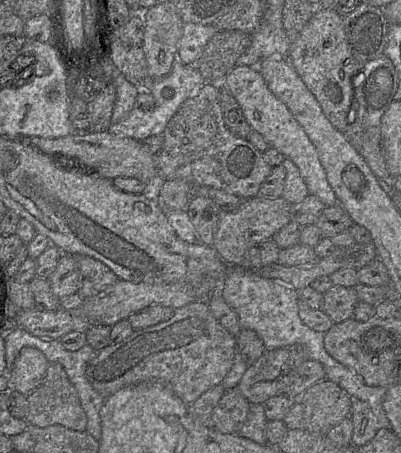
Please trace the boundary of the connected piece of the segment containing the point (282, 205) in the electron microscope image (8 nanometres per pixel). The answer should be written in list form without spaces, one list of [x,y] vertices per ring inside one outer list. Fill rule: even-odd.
[[[259,194],[247,199],[233,212],[223,212],[216,231],[212,247],[229,266],[242,265],[245,253],[255,244],[270,240],[290,221],[291,204],[283,197],[267,198]]]

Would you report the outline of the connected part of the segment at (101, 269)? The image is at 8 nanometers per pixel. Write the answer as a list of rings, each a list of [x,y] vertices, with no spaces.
[[[73,255],[80,272],[80,289],[82,298],[92,297],[114,284],[118,277],[104,263],[89,256]]]

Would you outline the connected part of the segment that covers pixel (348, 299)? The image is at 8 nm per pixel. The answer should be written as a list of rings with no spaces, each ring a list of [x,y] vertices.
[[[333,285],[323,293],[322,310],[334,323],[339,323],[353,317],[358,302],[354,288]]]

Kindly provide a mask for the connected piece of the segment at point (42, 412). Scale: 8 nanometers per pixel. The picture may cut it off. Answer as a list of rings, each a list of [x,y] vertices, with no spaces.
[[[60,363],[49,364],[42,382],[28,396],[29,413],[26,417],[28,425],[46,428],[61,425],[75,431],[86,431],[87,417],[81,406],[78,393]]]

